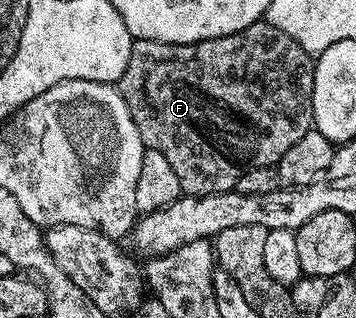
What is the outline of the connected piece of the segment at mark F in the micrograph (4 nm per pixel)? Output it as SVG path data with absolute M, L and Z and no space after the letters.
M262 19L251 23L251 27L243 27L243 31L235 31L235 35L223 35L219 39L207 39L199 43L159 43L155 39L134 40L131 47L131 59L127 59L127 71L123 71L119 82L119 92L131 111L131 119L141 136L146 149L159 151L171 163L175 175L179 175L179 187L182 194L190 197L215 195L216 193L234 192L239 183L239 175L243 171L251 171L251 167L277 166L287 155L290 147L295 147L303 135L313 128L313 67L314 58L291 35L279 31L279 27L270 25Z

